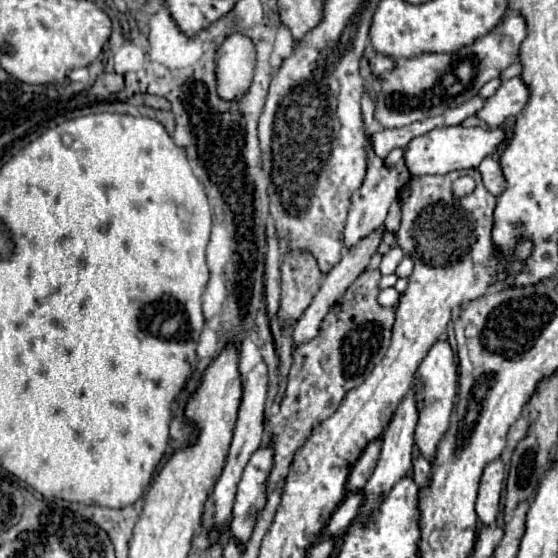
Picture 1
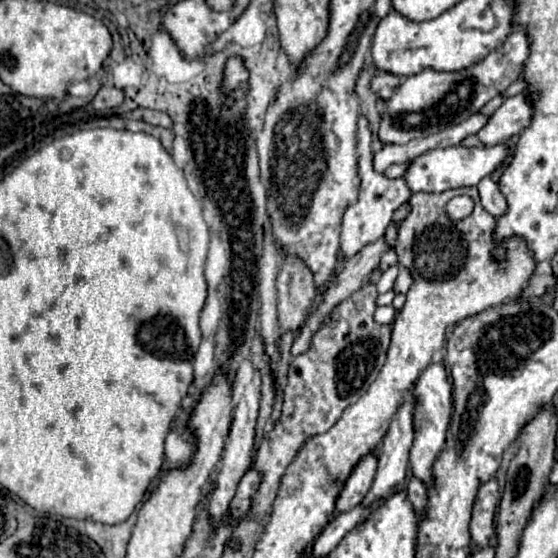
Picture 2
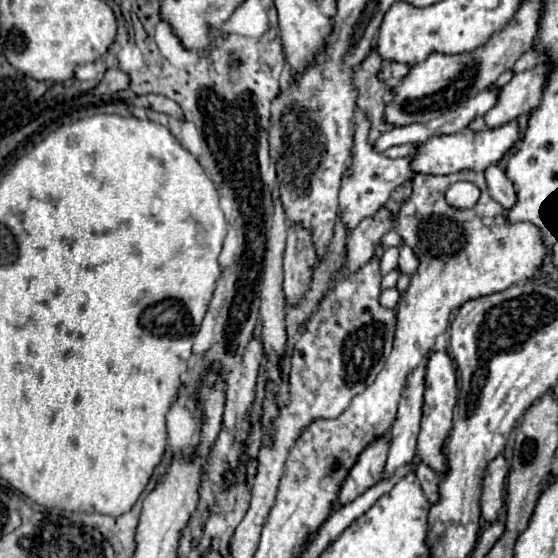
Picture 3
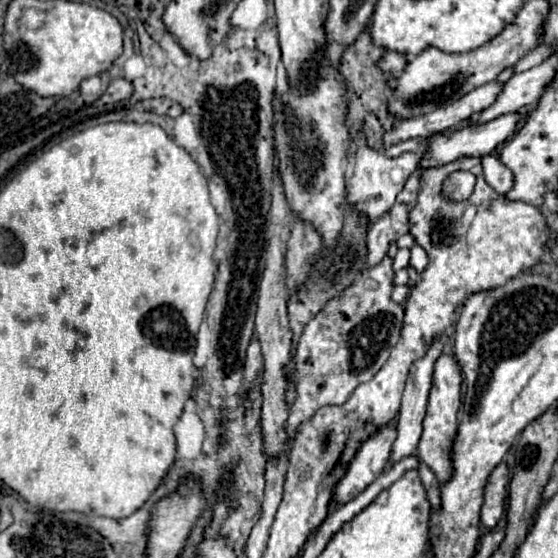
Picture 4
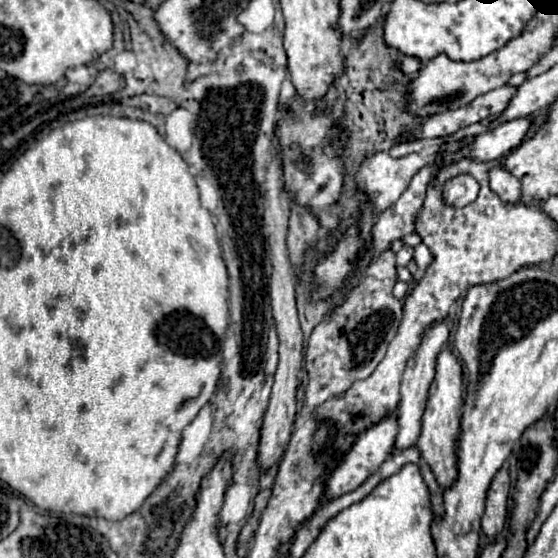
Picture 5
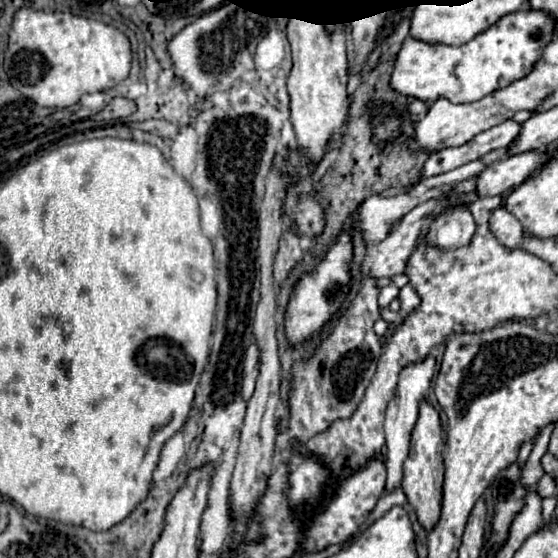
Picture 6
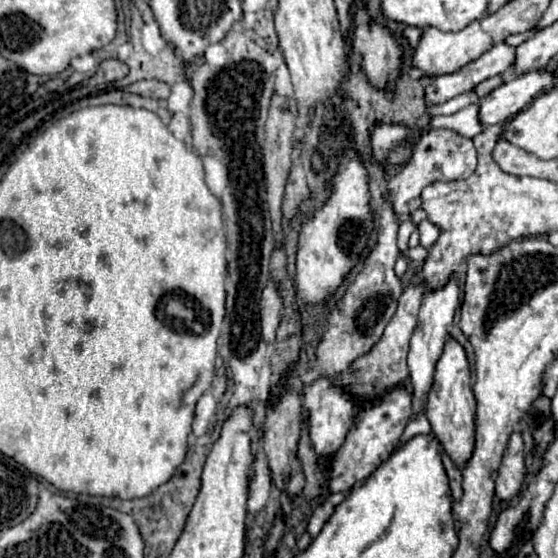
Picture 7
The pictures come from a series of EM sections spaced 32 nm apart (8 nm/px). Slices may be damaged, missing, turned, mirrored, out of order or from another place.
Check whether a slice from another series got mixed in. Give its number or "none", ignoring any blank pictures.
none

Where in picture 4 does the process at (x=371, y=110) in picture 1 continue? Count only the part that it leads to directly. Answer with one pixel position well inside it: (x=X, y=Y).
(x=376, y=182)

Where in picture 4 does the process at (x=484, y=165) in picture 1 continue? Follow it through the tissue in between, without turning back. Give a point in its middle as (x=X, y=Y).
(x=497, y=174)

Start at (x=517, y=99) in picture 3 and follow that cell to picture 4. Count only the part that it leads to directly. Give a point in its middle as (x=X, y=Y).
(x=523, y=89)

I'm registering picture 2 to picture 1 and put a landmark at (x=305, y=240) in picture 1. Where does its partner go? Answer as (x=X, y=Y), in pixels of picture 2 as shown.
(x=301, y=257)

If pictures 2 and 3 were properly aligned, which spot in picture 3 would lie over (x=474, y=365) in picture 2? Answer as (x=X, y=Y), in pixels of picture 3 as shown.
(x=477, y=347)

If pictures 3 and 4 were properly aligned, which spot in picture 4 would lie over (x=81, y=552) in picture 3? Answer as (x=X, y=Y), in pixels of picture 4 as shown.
(x=75, y=552)

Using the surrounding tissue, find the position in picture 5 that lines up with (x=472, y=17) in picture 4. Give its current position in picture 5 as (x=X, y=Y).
(x=480, y=24)

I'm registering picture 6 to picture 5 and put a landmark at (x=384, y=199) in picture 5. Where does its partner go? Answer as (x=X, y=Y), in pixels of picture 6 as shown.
(x=369, y=238)

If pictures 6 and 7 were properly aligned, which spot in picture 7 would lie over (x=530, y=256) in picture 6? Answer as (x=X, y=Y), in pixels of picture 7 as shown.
(x=536, y=180)

